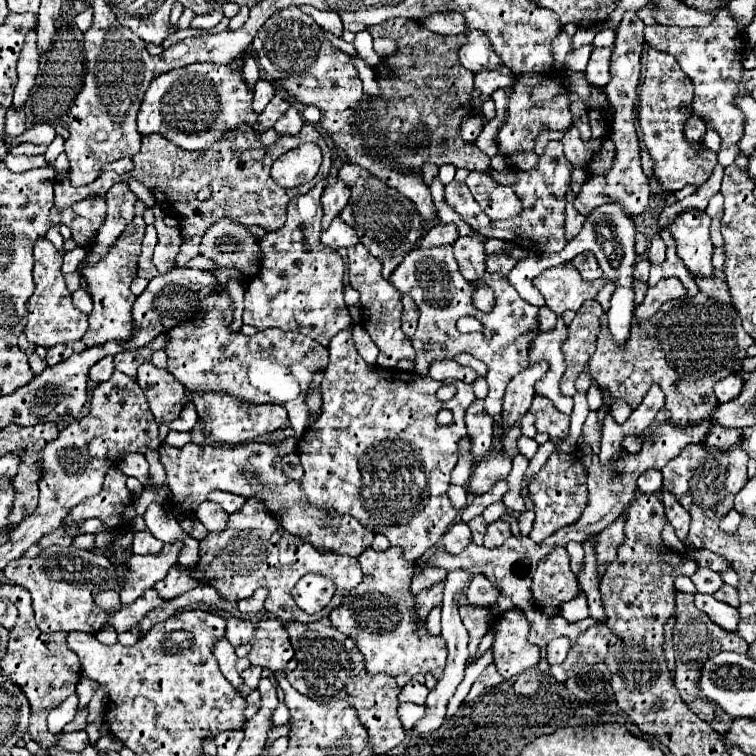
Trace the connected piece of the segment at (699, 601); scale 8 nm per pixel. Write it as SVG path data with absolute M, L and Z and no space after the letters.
M695 593L695 605L703 613L707 613L711 617L711 621L717 623L719 627L723 627L727 631L735 631L737 621L739 621L739 611L735 607L731 607L723 601L717 601L713 595L703 595L703 593Z

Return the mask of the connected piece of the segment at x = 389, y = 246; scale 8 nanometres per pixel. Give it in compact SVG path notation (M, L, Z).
M373 175L357 179L357 183L351 187L349 203L339 217L357 231L359 241L369 249L373 257L377 257L383 263L385 279L399 263L397 259L401 259L411 249L415 249L417 241L423 237L423 219L415 209L415 205L407 197L397 195L395 189L387 187L383 181L379 181Z

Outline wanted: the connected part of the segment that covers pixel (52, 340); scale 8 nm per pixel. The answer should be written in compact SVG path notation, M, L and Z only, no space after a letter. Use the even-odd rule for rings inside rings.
M44 237L35 243L33 258L35 261L33 266L35 293L27 301L27 311L29 311L29 321L25 327L27 341L33 345L41 345L41 347L79 341L87 331L87 315L81 313L79 309L75 309L75 305L71 303L71 291L67 289L65 277L61 273L63 255L57 253L57 249ZM55 299L59 299L59 301L55 301Z

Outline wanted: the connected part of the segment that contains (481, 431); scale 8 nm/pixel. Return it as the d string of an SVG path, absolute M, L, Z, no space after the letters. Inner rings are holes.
M475 399L465 411L465 425L473 439L473 463L483 459L493 449L493 419L479 417L483 413L483 399Z

